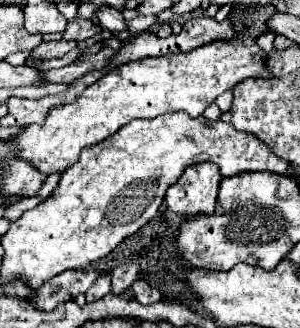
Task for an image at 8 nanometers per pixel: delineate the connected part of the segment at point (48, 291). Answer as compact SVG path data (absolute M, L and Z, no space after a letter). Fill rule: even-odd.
M92 269L64 271L56 277L52 277L50 281L46 281L34 293L34 297L30 297L30 303L34 303L34 307L38 307L38 311L54 311L54 307L58 307L70 299L76 299L80 293L88 291L100 275L104 275L104 273L92 271Z

